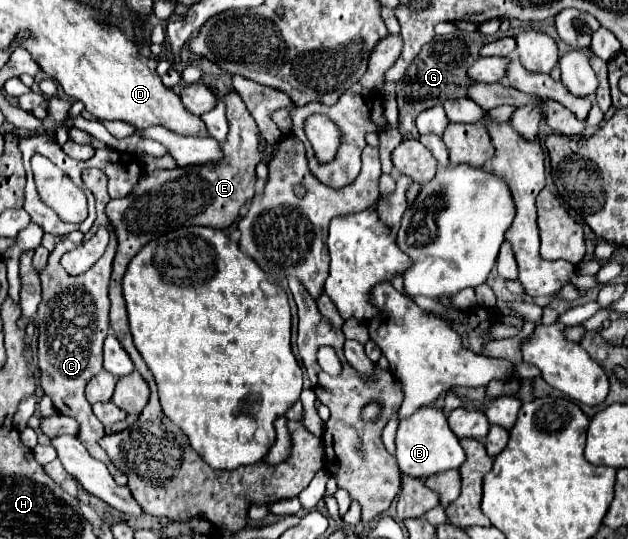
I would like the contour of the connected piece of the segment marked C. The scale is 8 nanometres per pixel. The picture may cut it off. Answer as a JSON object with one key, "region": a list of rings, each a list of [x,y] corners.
{"region":[[[111,231],[111,241],[103,257],[85,273],[71,279],[65,269],[59,265],[57,253],[49,253],[47,267],[39,273],[43,301],[37,311],[37,329],[39,329],[39,369],[41,369],[41,387],[45,395],[51,397],[55,409],[63,415],[69,415],[81,423],[79,439],[93,459],[103,461],[109,467],[109,473],[119,485],[127,485],[125,475],[109,463],[109,457],[99,447],[103,423],[93,415],[89,401],[85,399],[87,381],[103,369],[103,341],[109,329],[109,279],[111,263],[117,251],[117,235]]]}

